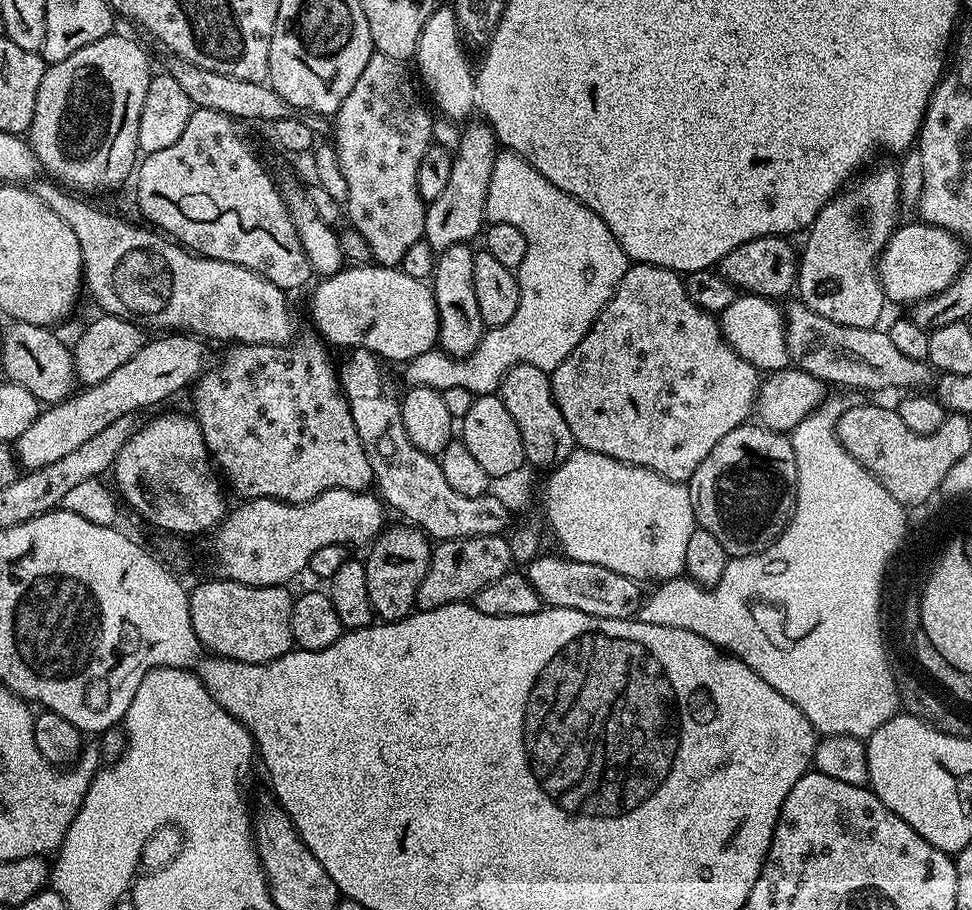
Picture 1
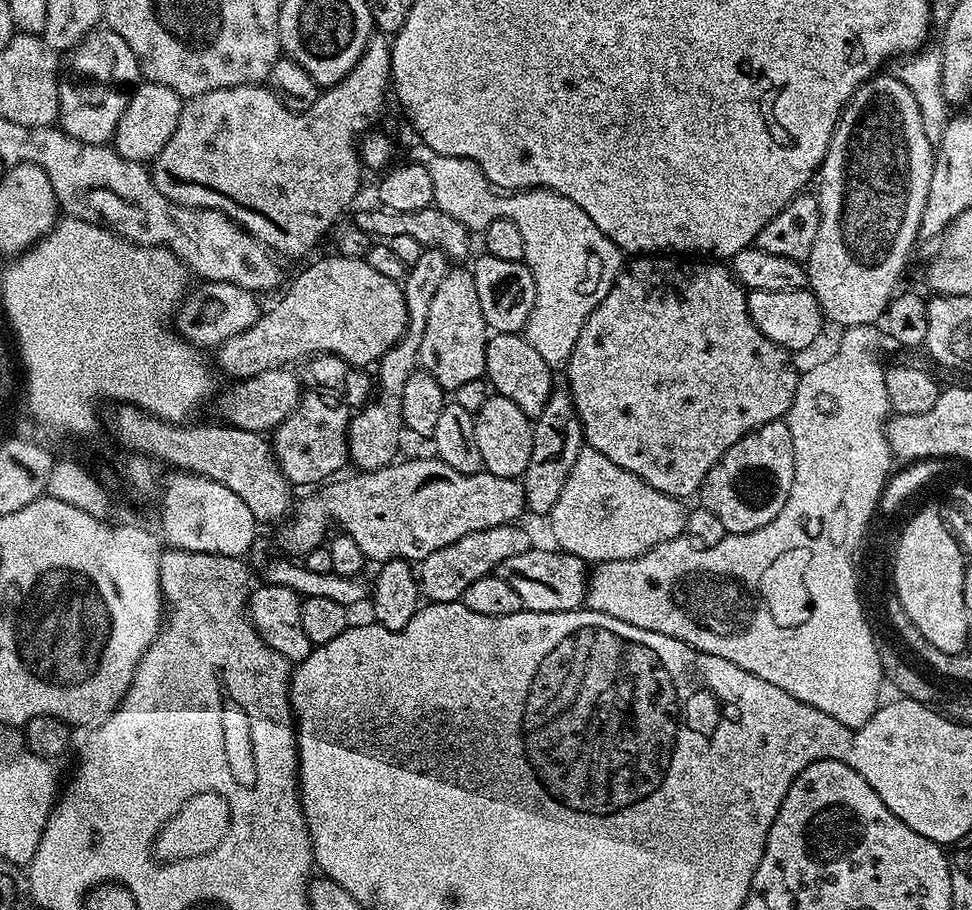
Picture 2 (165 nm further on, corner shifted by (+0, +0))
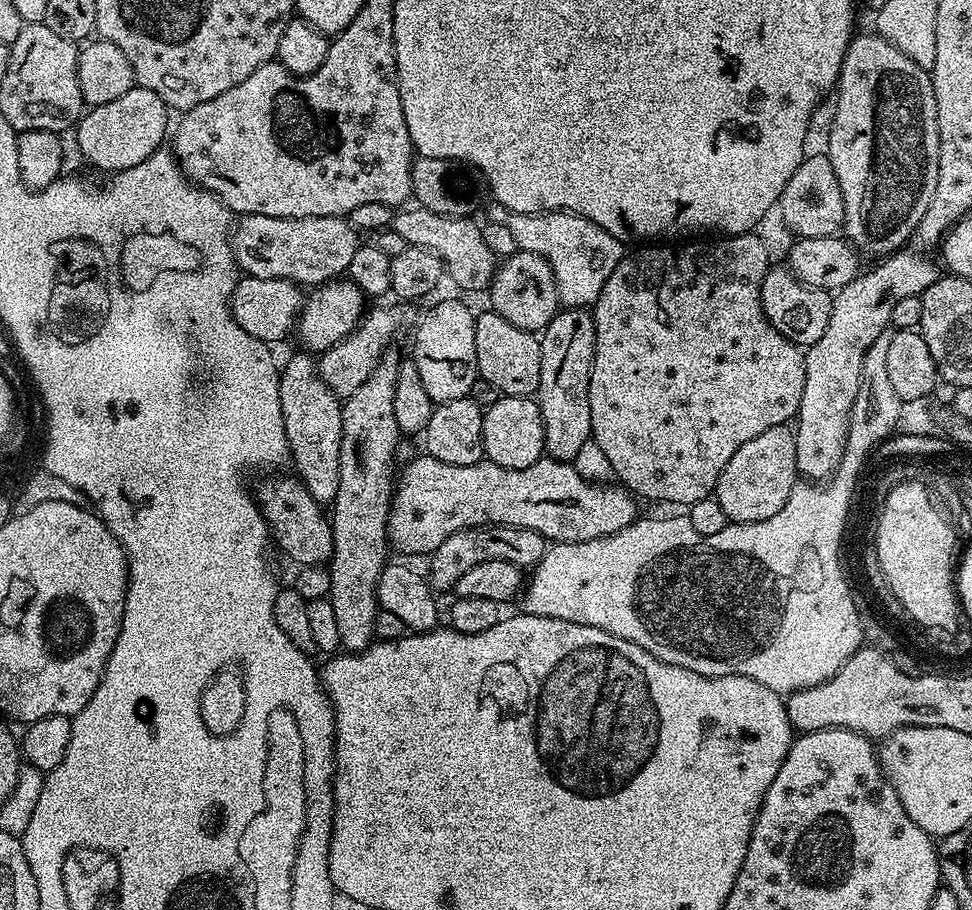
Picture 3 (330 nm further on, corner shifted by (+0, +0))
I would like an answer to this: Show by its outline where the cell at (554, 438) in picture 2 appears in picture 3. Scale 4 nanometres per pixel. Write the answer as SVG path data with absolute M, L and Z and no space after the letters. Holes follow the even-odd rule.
M564 308L544 328L540 341L540 385L534 397L540 406L544 427L544 450L551 459L575 461L578 450L592 439L590 422L590 374L594 366L596 331L588 308Z

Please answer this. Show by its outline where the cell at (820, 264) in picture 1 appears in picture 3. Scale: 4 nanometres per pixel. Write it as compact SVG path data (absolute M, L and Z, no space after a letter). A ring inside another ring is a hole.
M869 30L853 35L846 58L842 62L840 79L834 89L836 109L832 112L832 129L828 132L828 149L826 155L830 166L834 166L834 175L838 178L838 186L842 186L842 202L844 203L843 235L857 253L865 257L883 258L899 252L912 238L912 232L918 226L922 214L926 214L926 206L930 206L930 198L934 198L934 186L938 186L938 106L934 102L934 86L929 69L923 68L912 61L898 46L890 40Z

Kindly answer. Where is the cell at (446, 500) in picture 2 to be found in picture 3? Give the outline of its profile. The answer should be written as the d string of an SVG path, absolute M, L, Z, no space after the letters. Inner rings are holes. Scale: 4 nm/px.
M420 454L417 460L412 461L404 468L404 474L399 475L398 483L395 485L392 493L392 509L388 512L388 539L390 548L393 553L401 552L404 556L421 556L427 557L438 546L442 546L442 542L446 542L446 538L450 538L450 534L458 534L464 528L483 528L485 526L503 526L506 528L525 528L526 530L534 530L538 534L542 534L545 541L555 542L558 544L577 544L578 542L590 542L598 538L606 538L612 536L615 532L622 531L626 526L630 526L638 519L636 512L637 497L633 496L627 488L623 486L615 486L616 488L608 488L607 483L593 482L582 478L582 474L578 474L575 463L566 460L554 460L551 458L541 458L538 462L534 462L534 466L526 466L522 470L510 470L503 468L497 464L481 462L471 464L470 466L454 466L450 462L438 462L438 458L427 454Z

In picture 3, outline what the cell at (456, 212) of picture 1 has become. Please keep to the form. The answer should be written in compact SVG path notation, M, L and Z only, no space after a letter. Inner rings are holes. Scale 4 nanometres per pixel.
M389 350L385 352L382 359L378 362L378 366L374 370L374 374L370 374L370 378L366 378L366 382L362 382L362 386L358 386L358 390L354 390L354 394L350 394L342 404L342 450L340 451L340 473L338 474L338 494L332 500L330 505L330 519L332 521L333 532L333 552L330 559L330 594L327 599L332 601L334 606L334 614L338 617L338 638L340 639L340 648L344 652L361 652L366 650L374 642L376 635L376 613L378 605L376 601L376 587L378 586L379 576L382 574L386 561L390 556L390 541L388 539L388 512L392 509L392 493L394 491L394 474L392 471L396 468L396 447L400 444L402 433L398 426L398 421L394 418L394 386L398 382L398 370L400 369L401 357L395 356L395 351Z

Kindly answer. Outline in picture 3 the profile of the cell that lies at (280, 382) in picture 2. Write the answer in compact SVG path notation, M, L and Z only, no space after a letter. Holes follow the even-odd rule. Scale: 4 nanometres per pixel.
M391 302L384 304L381 308L369 307L365 311L361 322L345 340L338 341L334 346L330 346L326 351L319 353L318 367L322 382L330 386L330 390L335 396L347 398L374 374L378 362L385 352L393 347L392 339L400 336L404 331L411 329L417 323L418 312L415 312L413 305L408 302Z

